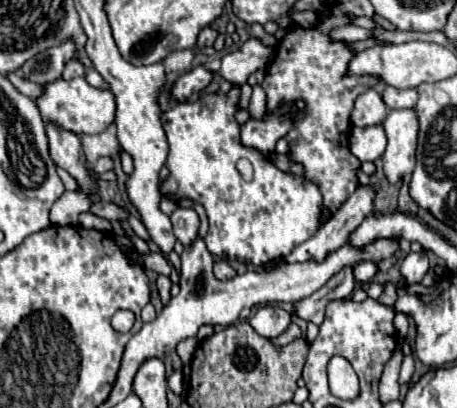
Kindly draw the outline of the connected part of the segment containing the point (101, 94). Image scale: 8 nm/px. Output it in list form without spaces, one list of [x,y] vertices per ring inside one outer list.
[[[61,78],[61,80],[55,80],[53,84],[47,84],[45,90],[47,92],[37,100],[37,106],[45,122],[55,122],[75,134],[97,134],[97,132],[103,132],[115,120],[117,106],[115,106],[113,92],[93,88],[91,84],[87,84],[85,78],[73,78],[71,82]]]

